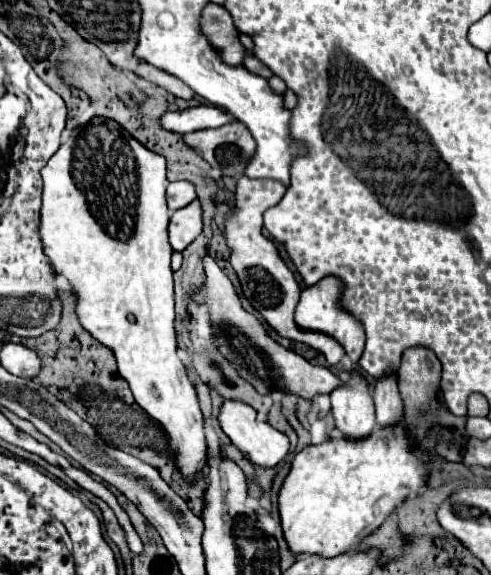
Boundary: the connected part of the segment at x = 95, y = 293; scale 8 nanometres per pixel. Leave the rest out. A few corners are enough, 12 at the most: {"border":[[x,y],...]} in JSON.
{"border":[[104,120],[42,168],[40,240],[190,484],[166,160]]}

